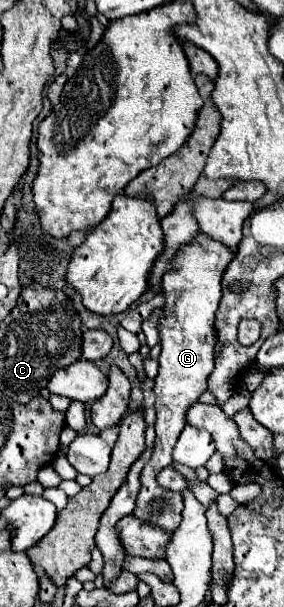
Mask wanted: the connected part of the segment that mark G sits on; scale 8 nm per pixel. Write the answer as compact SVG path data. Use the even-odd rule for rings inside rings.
M197 234L195 240L179 250L179 256L173 260L173 270L165 274L163 278L163 294L165 294L165 318L161 320L159 332L161 332L161 356L159 356L159 374L155 378L153 394L155 394L155 410L157 410L157 420L155 420L155 446L153 446L153 456L151 460L143 466L141 470L141 490L139 498L135 500L135 518L147 520L151 524L157 524L161 530L173 532L175 526L181 522L181 510L183 510L183 496L181 492L171 492L163 490L157 484L157 474L173 462L173 446L187 424L185 414L187 408L199 400L199 396L207 390L207 378L213 372L215 366L215 334L213 334L213 324L215 324L215 312L217 304L221 300L221 278L231 262L233 252L223 246L221 242L215 242L207 238L205 234ZM155 498L165 498L169 500L167 510L161 512L151 512L149 504Z

